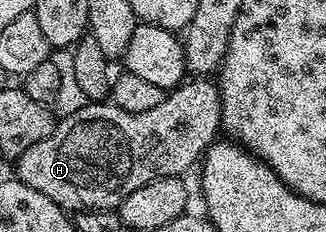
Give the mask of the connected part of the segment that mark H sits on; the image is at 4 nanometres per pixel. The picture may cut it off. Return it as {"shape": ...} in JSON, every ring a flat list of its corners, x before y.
{"shape":[[186,79,177,89,171,89,152,111,129,113,113,103,87,103,75,114,61,118,50,137,32,143,16,159,17,180,48,195,52,203,67,211,84,209,117,210,119,203,128,199,132,191,165,177,182,177,201,162,205,152,214,144,222,127,222,95,210,79]]}

